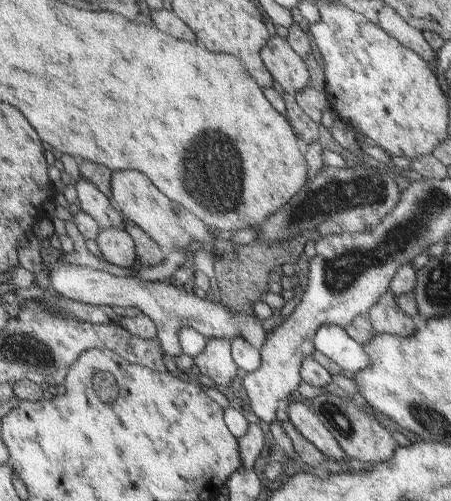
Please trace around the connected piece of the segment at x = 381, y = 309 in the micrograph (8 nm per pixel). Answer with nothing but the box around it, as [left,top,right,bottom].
[366,289,415,336]

